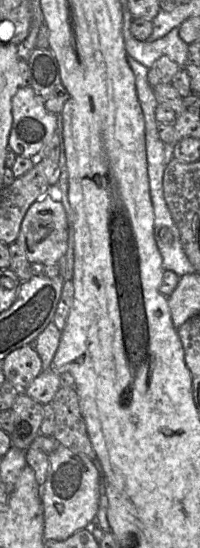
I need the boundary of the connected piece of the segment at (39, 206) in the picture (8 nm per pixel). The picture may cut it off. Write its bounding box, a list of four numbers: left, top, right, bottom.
[16,195,68,264]

